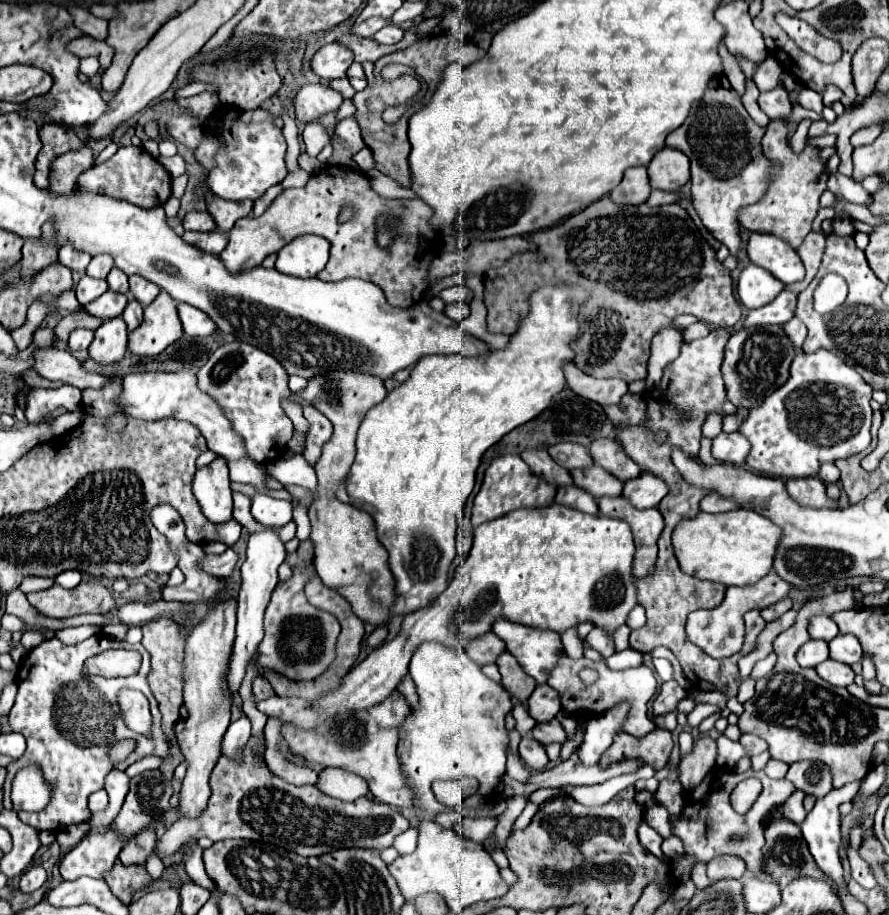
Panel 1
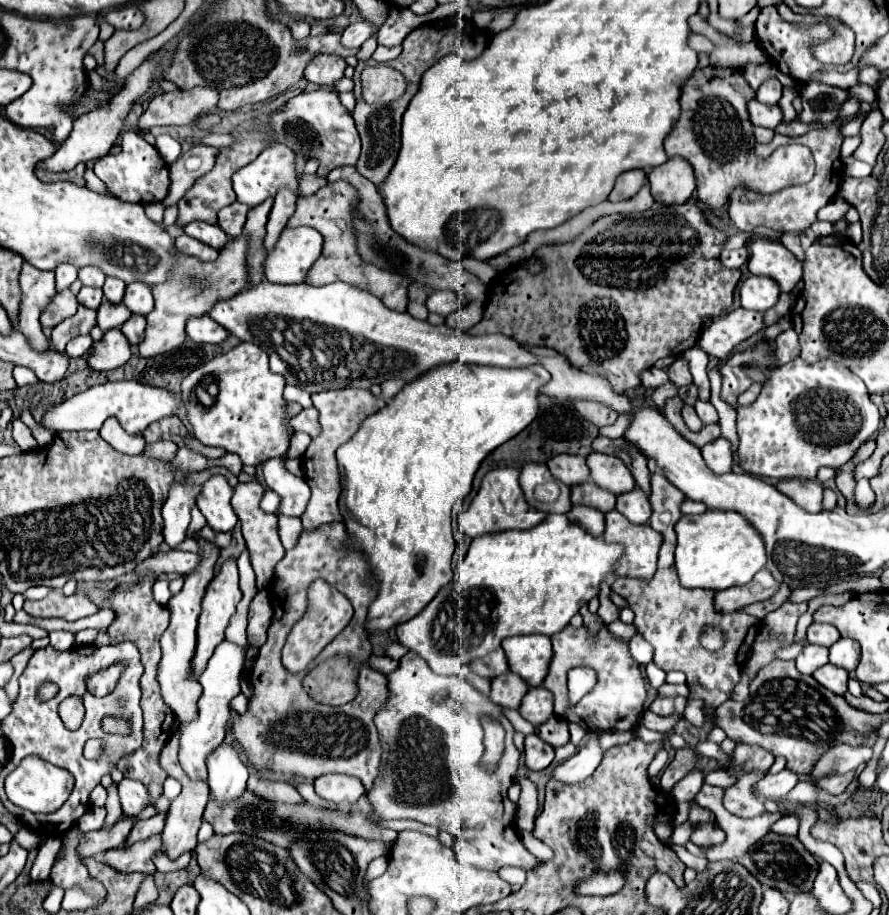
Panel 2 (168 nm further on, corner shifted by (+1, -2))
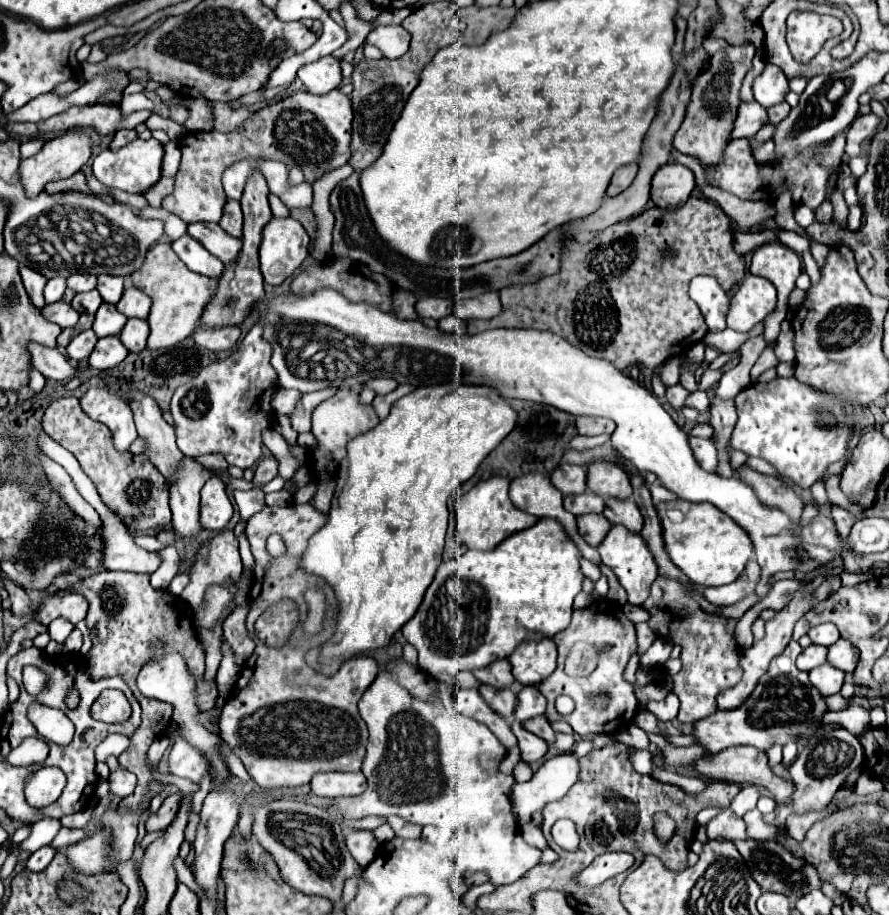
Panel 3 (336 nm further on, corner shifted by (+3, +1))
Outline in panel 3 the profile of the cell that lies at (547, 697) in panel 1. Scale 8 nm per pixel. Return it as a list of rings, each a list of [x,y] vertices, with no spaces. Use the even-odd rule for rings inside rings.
[[[529,685],[529,687],[523,687],[517,695],[517,707],[515,707],[515,719],[517,721],[527,721],[527,719],[533,719],[537,715],[543,715],[545,713],[545,697],[539,693],[539,689],[535,685]]]

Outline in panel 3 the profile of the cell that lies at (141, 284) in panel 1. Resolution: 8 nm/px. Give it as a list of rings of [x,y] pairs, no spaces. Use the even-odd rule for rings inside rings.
[[[127,287],[121,301],[117,303],[117,309],[125,317],[137,317],[137,319],[147,319],[149,307],[151,307],[151,299],[135,287]]]

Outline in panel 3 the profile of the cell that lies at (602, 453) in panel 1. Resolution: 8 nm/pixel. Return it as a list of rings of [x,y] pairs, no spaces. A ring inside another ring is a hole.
[[[595,461],[587,467],[587,489],[601,497],[617,499],[629,499],[633,491],[629,475],[615,463],[607,461]]]

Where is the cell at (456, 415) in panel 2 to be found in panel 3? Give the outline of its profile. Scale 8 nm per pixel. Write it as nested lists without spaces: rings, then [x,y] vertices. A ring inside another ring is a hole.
[[[444,383],[443,385],[433,385],[433,387],[417,387],[415,391],[411,391],[409,395],[401,397],[399,401],[395,401],[391,405],[391,413],[387,419],[383,419],[377,427],[373,427],[371,431],[351,439],[347,443],[347,461],[349,461],[349,475],[347,475],[347,483],[343,487],[343,491],[339,493],[337,497],[337,509],[331,509],[329,511],[329,517],[327,517],[327,523],[317,531],[313,533],[313,537],[309,539],[309,545],[299,561],[299,567],[311,575],[317,575],[321,579],[325,579],[325,583],[335,591],[335,597],[337,597],[337,625],[335,625],[335,631],[333,635],[321,645],[321,653],[319,653],[319,667],[317,667],[317,673],[325,675],[325,677],[331,677],[333,673],[337,673],[341,669],[341,665],[351,659],[351,657],[359,657],[359,655],[365,655],[369,651],[375,651],[379,647],[385,647],[389,645],[391,637],[415,615],[415,611],[419,609],[421,601],[423,601],[423,595],[427,591],[427,587],[431,585],[433,581],[433,575],[441,563],[441,553],[443,553],[443,545],[445,545],[445,531],[447,531],[447,499],[449,495],[459,487],[463,485],[465,481],[469,481],[479,463],[503,441],[503,437],[515,427],[515,421],[517,421],[517,411],[507,403],[503,401],[503,397],[495,391],[495,389],[489,389],[489,387],[473,387],[473,385],[461,385],[456,383],[454,389],[451,390],[453,383]]]

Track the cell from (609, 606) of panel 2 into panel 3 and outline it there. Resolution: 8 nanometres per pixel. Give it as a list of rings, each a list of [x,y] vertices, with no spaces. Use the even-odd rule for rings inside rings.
[[[527,473],[519,479],[513,479],[509,487],[509,497],[517,509],[529,515],[535,515],[539,519],[555,519],[565,529],[565,533],[569,533],[569,539],[575,541],[585,559],[589,559],[595,565],[601,563],[597,549],[589,547],[577,533],[575,515],[565,511],[563,495],[551,485],[551,481],[543,473]]]

